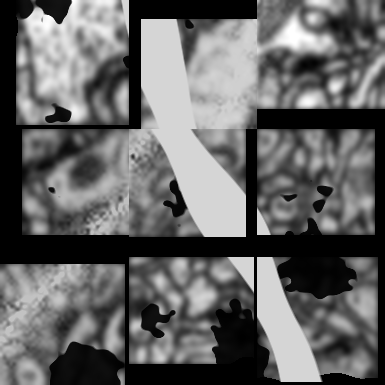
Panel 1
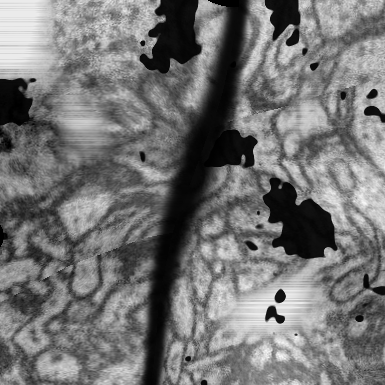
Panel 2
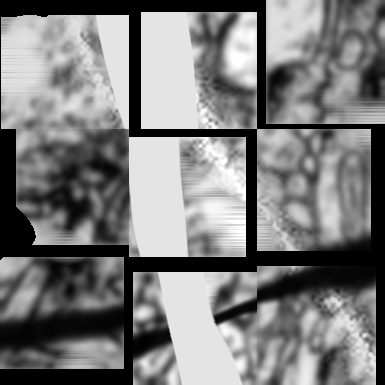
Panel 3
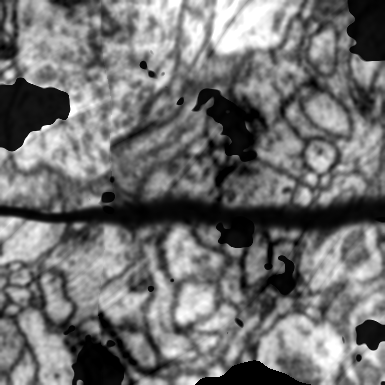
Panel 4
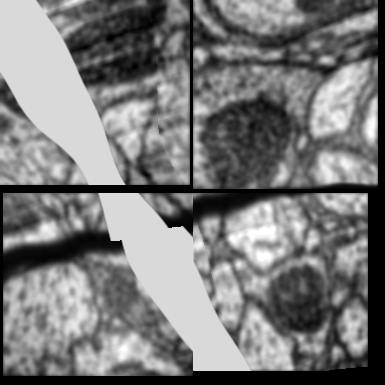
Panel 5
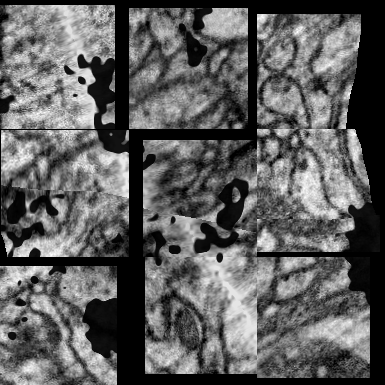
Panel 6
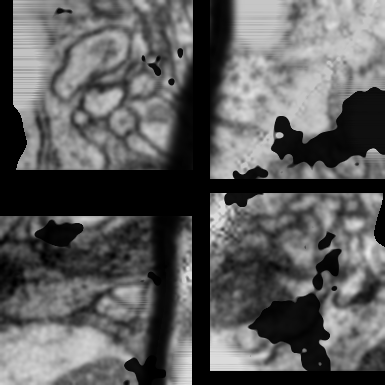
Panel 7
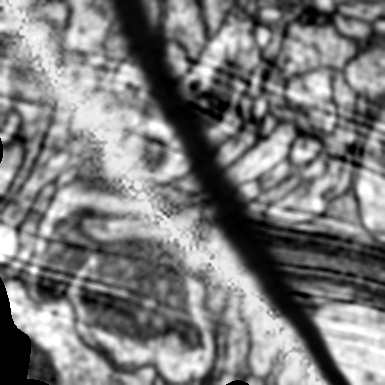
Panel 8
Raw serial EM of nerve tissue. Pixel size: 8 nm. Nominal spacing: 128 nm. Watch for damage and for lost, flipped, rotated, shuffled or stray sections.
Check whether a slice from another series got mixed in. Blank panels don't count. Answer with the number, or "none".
5

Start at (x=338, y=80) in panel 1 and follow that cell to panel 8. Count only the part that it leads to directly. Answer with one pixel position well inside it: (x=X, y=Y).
(x=304, y=150)

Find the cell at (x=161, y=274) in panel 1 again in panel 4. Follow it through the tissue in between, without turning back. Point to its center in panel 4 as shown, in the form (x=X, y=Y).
(x=224, y=319)

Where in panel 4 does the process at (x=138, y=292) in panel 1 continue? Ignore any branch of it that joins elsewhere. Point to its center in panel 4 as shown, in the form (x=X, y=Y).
(x=117, y=302)

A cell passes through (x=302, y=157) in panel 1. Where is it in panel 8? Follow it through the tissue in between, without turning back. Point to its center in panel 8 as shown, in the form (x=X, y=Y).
(x=275, y=176)

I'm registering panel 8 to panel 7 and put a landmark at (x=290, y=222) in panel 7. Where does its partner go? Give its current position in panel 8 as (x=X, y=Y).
(x=106, y=220)

